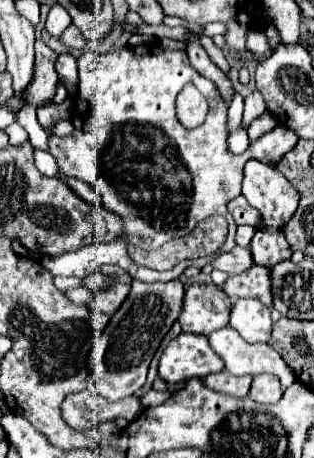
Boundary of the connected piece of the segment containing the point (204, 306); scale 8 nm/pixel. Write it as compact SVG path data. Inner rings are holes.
M192 283L186 289L184 311L178 317L184 333L210 335L228 325L230 299L214 283Z

